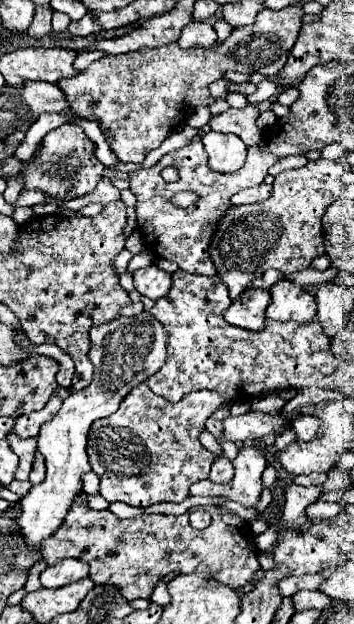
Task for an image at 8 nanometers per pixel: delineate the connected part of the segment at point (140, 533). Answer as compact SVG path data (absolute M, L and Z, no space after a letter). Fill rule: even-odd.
M80 492L58 532L44 542L42 554L50 566L70 556L84 560L90 566L92 582L114 584L128 600L150 598L154 584L172 570L184 574L208 572L216 582L236 590L248 584L260 570L254 534L242 518L222 508L212 508L210 514L212 522L206 530L194 530L188 522L188 512L182 516L140 514L122 520L110 510L92 510L88 506L88 494Z

